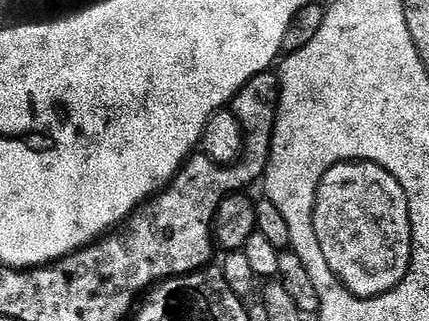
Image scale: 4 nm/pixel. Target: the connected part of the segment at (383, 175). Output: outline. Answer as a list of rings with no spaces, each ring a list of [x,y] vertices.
[[[340,162],[322,176],[312,213],[322,256],[356,298],[377,298],[406,276],[412,259],[412,225],[402,184],[372,162]]]

